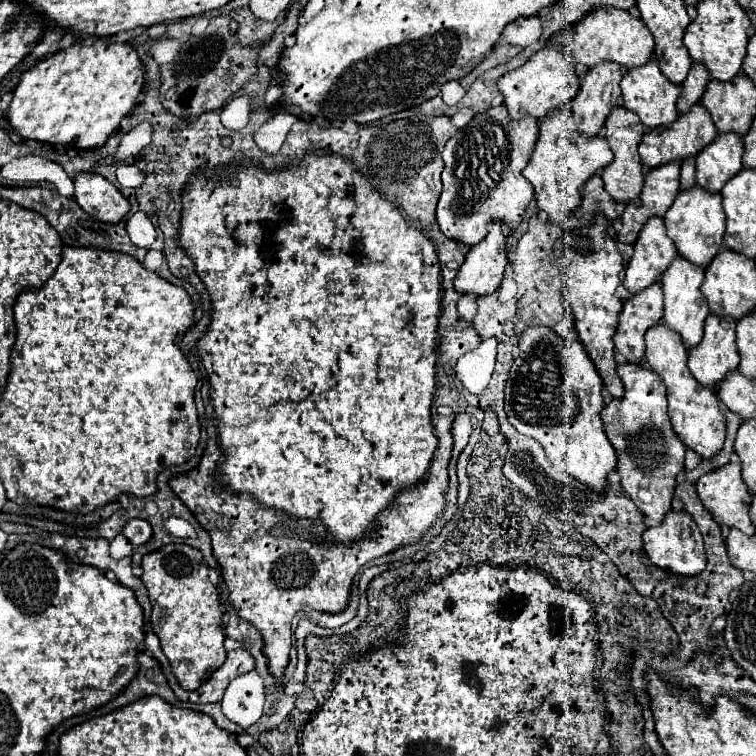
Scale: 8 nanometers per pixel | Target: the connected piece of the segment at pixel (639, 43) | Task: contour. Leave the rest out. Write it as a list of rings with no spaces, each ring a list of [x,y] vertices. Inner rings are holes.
[[[596,9],[578,23],[568,57],[574,67],[580,65],[592,69],[604,61],[614,61],[620,65],[622,71],[630,71],[650,61],[652,53],[654,53],[652,33],[640,19],[632,17],[630,13],[624,13],[622,9]]]

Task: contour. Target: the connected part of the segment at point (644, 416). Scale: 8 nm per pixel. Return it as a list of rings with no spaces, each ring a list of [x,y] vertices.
[[[618,365],[618,375],[624,383],[624,399],[612,399],[602,409],[602,423],[612,447],[618,453],[620,485],[634,501],[640,513],[656,523],[672,509],[672,495],[676,487],[676,475],[684,469],[684,443],[672,433],[668,421],[664,383],[658,373],[644,365]]]

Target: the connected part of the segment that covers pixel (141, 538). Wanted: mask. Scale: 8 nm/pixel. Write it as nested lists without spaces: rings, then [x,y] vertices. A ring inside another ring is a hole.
[[[144,519],[128,521],[128,525],[124,527],[124,537],[126,537],[134,547],[140,547],[140,545],[148,543],[148,539],[152,537],[152,527],[150,527]]]

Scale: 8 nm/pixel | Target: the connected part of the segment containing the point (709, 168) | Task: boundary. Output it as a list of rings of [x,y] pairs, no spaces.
[[[718,135],[714,143],[696,157],[696,185],[710,193],[720,193],[720,189],[740,173],[742,153],[740,135]]]

